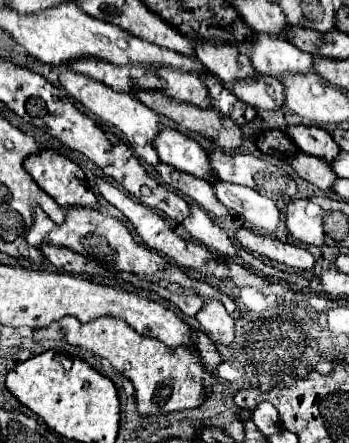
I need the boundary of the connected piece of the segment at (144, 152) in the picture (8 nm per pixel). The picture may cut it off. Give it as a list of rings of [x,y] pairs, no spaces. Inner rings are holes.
[[[63,69],[59,75],[59,83],[69,91],[69,95],[79,101],[87,111],[91,111],[95,117],[99,117],[103,123],[109,123],[113,127],[117,127],[129,141],[131,149],[143,157],[149,165],[157,165],[159,157],[157,151],[153,149],[153,137],[155,133],[159,133],[159,117],[153,109],[149,109],[147,105],[143,105],[137,97],[129,95],[129,93],[121,93],[121,91],[113,91],[109,89],[105,83],[101,81],[93,81],[91,77],[85,77],[81,73],[73,73],[71,69]]]

